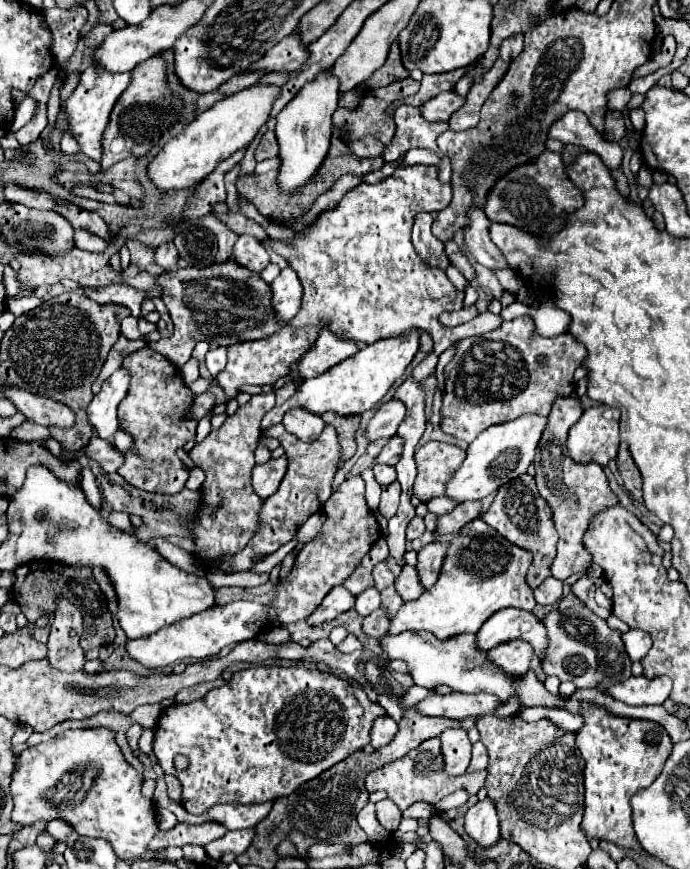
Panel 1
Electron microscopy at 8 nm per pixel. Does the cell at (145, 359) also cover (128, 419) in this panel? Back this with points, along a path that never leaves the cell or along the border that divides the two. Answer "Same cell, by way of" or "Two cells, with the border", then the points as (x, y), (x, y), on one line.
Same cell, by way of (145, 370), (140, 396)

